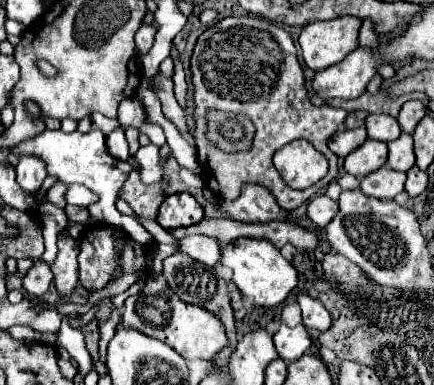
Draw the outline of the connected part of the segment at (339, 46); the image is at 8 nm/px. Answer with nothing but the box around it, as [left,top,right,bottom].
[299,16,361,70]

